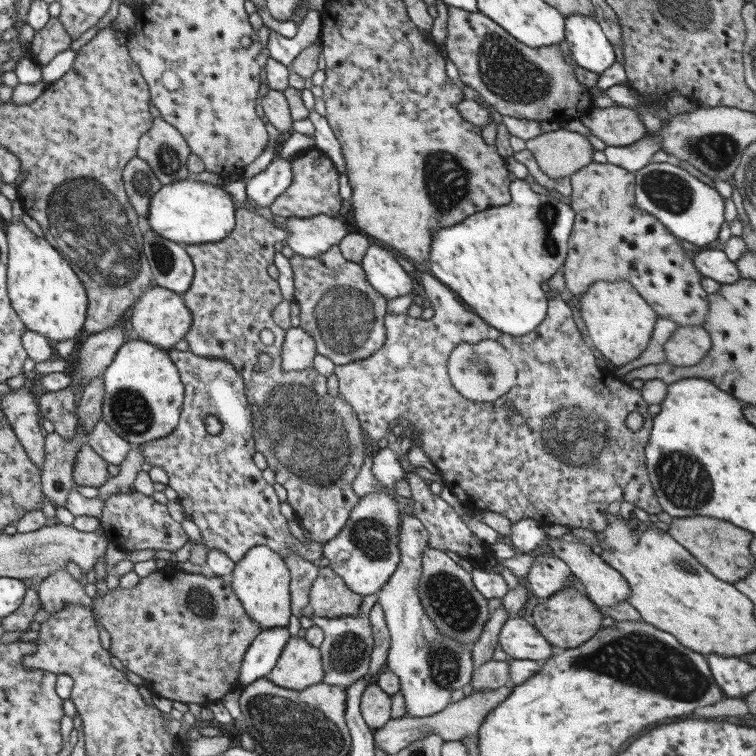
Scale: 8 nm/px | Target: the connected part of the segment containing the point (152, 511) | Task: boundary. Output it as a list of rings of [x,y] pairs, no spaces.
[[[135,490],[112,495],[105,500],[99,522],[103,535],[109,542],[120,544],[126,551],[169,550],[175,553],[190,540],[181,524],[170,517],[167,506],[156,502],[152,496],[145,496]]]

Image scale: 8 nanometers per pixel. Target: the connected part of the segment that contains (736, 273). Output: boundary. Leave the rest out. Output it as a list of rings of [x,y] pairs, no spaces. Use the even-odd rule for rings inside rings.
[[[707,249],[691,254],[696,268],[704,277],[712,278],[720,284],[734,284],[743,278],[736,263],[728,260],[723,249]]]

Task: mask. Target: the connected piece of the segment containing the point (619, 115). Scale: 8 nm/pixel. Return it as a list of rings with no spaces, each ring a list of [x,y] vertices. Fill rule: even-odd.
[[[622,106],[589,110],[580,117],[584,126],[607,146],[630,146],[647,134],[647,128],[636,111]]]

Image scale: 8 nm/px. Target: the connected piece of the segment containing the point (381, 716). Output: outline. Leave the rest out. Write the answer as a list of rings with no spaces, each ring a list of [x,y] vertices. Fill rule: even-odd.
[[[371,682],[361,696],[360,710],[362,719],[373,731],[384,727],[391,720],[391,696]]]

